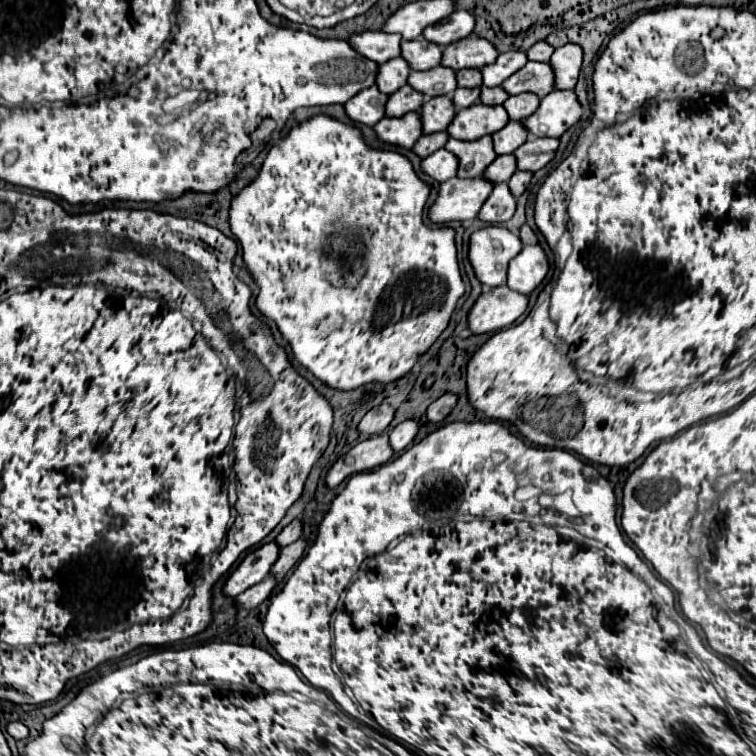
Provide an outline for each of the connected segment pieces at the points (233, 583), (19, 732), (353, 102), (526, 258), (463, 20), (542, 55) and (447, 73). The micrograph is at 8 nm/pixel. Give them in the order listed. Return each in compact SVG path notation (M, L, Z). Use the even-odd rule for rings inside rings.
M274 542L260 546L258 550L250 552L240 566L228 576L228 580L222 586L222 594L228 598L236 598L244 590L252 588L260 580L264 580L270 574L270 566L278 558L278 546Z
M20 721L10 722L10 724L6 726L6 730L8 730L8 734L10 734L12 738L16 738L16 740L28 738L28 728Z
M370 86L370 88L358 92L354 98L350 98L344 104L344 110L352 122L358 122L364 126L374 126L378 120L384 118L386 100L388 100L386 94L378 92L376 86Z
M538 244L522 246L520 254L512 258L508 264L506 286L528 296L532 290L536 290L536 286L540 286L546 274L548 274L548 260L544 250Z
M454 10L446 20L428 26L422 32L422 36L438 46L448 46L452 42L470 36L472 30L474 30L474 16L466 10Z
M538 42L526 52L526 56L528 56L528 60L534 60L534 62L548 62L552 52L554 52L554 48L550 48L550 44Z
M430 68L424 72L410 72L408 84L424 94L424 98L434 98L434 96L450 96L456 90L456 72L450 68Z

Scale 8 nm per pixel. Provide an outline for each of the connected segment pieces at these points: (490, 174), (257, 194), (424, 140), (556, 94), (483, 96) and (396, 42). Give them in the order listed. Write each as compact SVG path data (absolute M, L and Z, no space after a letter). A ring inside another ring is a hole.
M506 154L506 156L498 156L482 174L482 178L486 178L492 184L500 184L500 182L508 182L510 176L516 172L516 164L514 164L514 156Z
M314 116L308 122L294 126L290 130L290 134L286 138L282 138L268 152L268 156L264 160L264 168L260 170L258 178L232 200L230 228L232 228L232 234L242 244L244 262L246 262L252 278L260 286L256 306L264 316L272 318L278 324L278 330L282 332L282 336L292 346L294 358L304 368L308 368L318 380L322 380L324 384L338 388L338 390L350 390L350 388L358 388L358 386L368 384L368 382L384 382L384 384L394 382L394 380L398 380L398 378L402 378L404 374L410 372L410 368L416 364L418 354L426 352L432 346L432 342L448 326L448 320L454 312L454 306L456 306L458 298L464 294L464 284L462 284L462 276L460 276L460 268L458 268L458 256L456 256L456 246L454 246L454 230L452 228L440 228L440 226L424 226L423 210L429 194L429 186L416 176L416 172L414 172L414 168L412 168L412 164L406 156L402 156L394 150L388 150L388 152L386 150L372 150L364 144L362 134L354 126L342 124L342 122L338 122L330 116ZM322 233L326 242L324 242L322 260L320 260L318 236L322 238ZM402 280L406 280L404 288L388 290L388 288L400 286ZM334 284L344 286L344 288L334 288Z
M438 132L438 134L430 134L430 136L420 136L418 142L412 146L412 152L418 154L420 158L426 158L432 152L440 150L446 144L446 140L448 140L446 132Z
M554 90L540 100L538 110L528 116L528 120L522 120L522 126L536 138L560 138L580 120L582 112L584 108L580 106L574 90Z
M480 86L480 102L482 104L490 104L490 106L496 106L496 104L504 104L508 98L508 94L498 86L498 88L486 88L486 86Z
M366 30L362 34L352 34L348 38L348 44L364 58L382 64L386 60L392 60L400 56L400 36L386 34L386 32L374 32Z

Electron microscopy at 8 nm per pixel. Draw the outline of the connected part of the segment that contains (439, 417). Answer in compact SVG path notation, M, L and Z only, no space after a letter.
M444 394L444 396L440 396L438 400L434 400L430 406L428 406L428 410L426 410L426 418L430 420L430 422L442 422L448 414L450 414L450 410L456 406L456 396L454 394Z

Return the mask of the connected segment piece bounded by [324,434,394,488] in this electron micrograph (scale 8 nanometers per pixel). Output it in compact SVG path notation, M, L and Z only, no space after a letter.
M378 434L368 440L362 440L332 464L332 468L326 472L324 482L328 488L336 488L342 480L346 480L352 474L374 470L380 464L388 462L392 454L394 452L388 444L388 434Z

